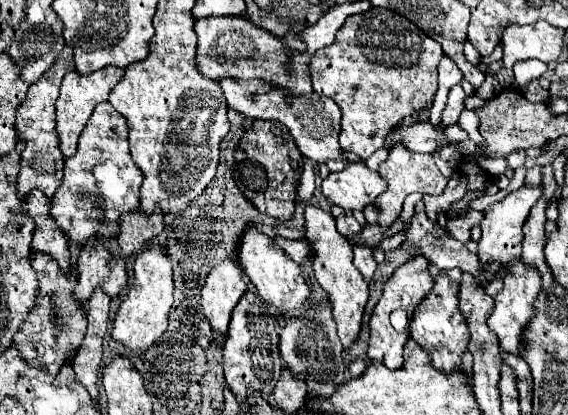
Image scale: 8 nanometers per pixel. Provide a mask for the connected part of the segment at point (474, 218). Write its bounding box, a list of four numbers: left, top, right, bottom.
[446,210,484,244]

